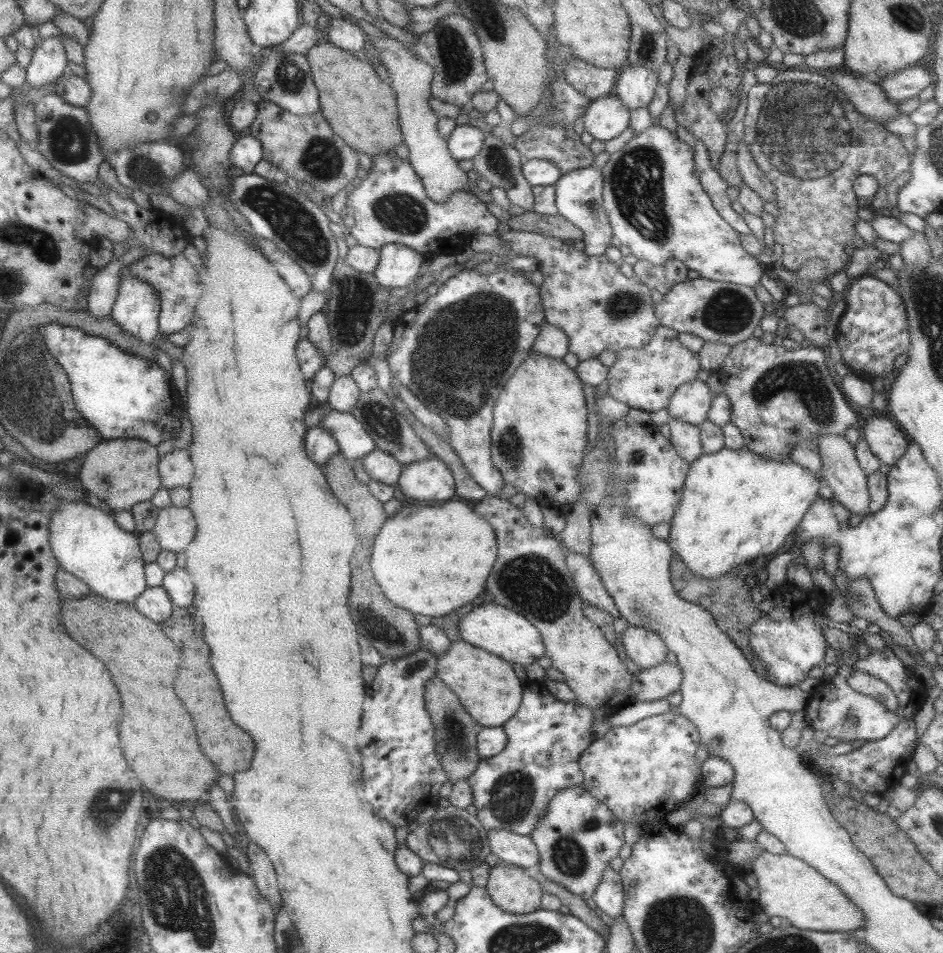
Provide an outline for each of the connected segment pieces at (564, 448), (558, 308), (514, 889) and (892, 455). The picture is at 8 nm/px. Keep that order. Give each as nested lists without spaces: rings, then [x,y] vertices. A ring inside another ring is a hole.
[[[531,350],[508,379],[498,401],[494,405],[491,428],[492,464],[500,471],[505,484],[514,486],[525,498],[537,500],[542,507],[558,506],[561,509],[573,506],[580,498],[579,470],[584,462],[588,446],[588,408],[583,382],[560,358],[550,358]]]
[[[511,229],[499,238],[508,241],[512,254],[516,253],[516,256],[520,257],[534,257],[538,260],[538,268],[545,277],[540,289],[545,320],[566,333],[569,351],[576,354],[579,362],[598,358],[604,350],[614,350],[617,353],[626,348],[640,350],[652,340],[654,333],[661,325],[652,302],[652,289],[642,284],[637,277],[628,278],[622,274],[619,262],[610,261],[606,255],[588,256],[584,251],[565,244],[562,239],[525,230]]]
[[[509,864],[492,867],[486,887],[496,906],[516,914],[540,909],[545,893],[543,886],[526,870]]]
[[[889,416],[872,418],[870,422],[865,422],[863,431],[872,454],[875,454],[883,464],[892,466],[908,448],[908,440],[902,434],[902,429]]]

